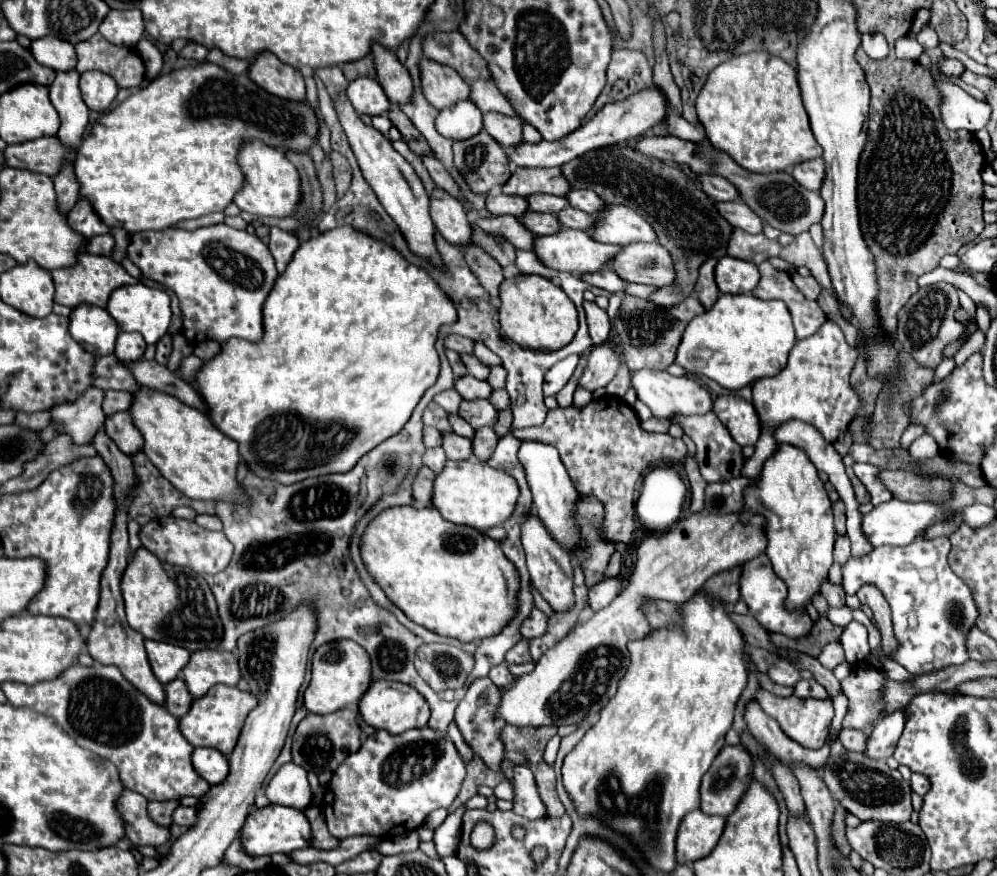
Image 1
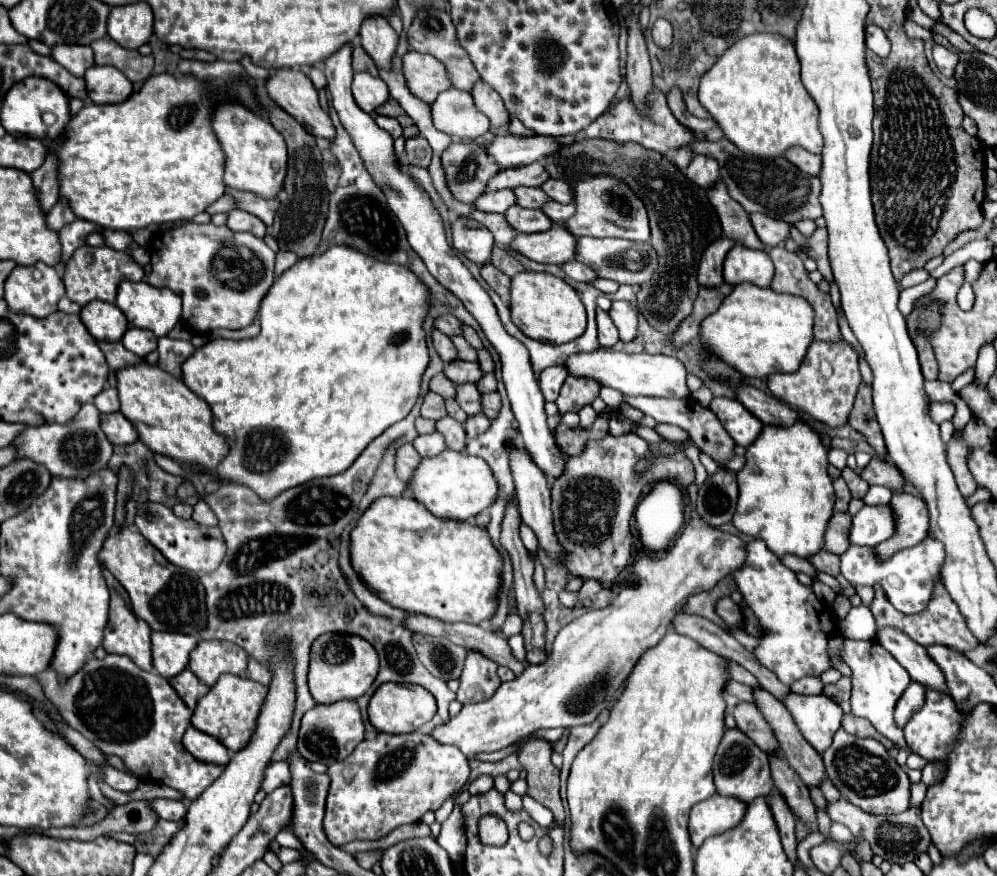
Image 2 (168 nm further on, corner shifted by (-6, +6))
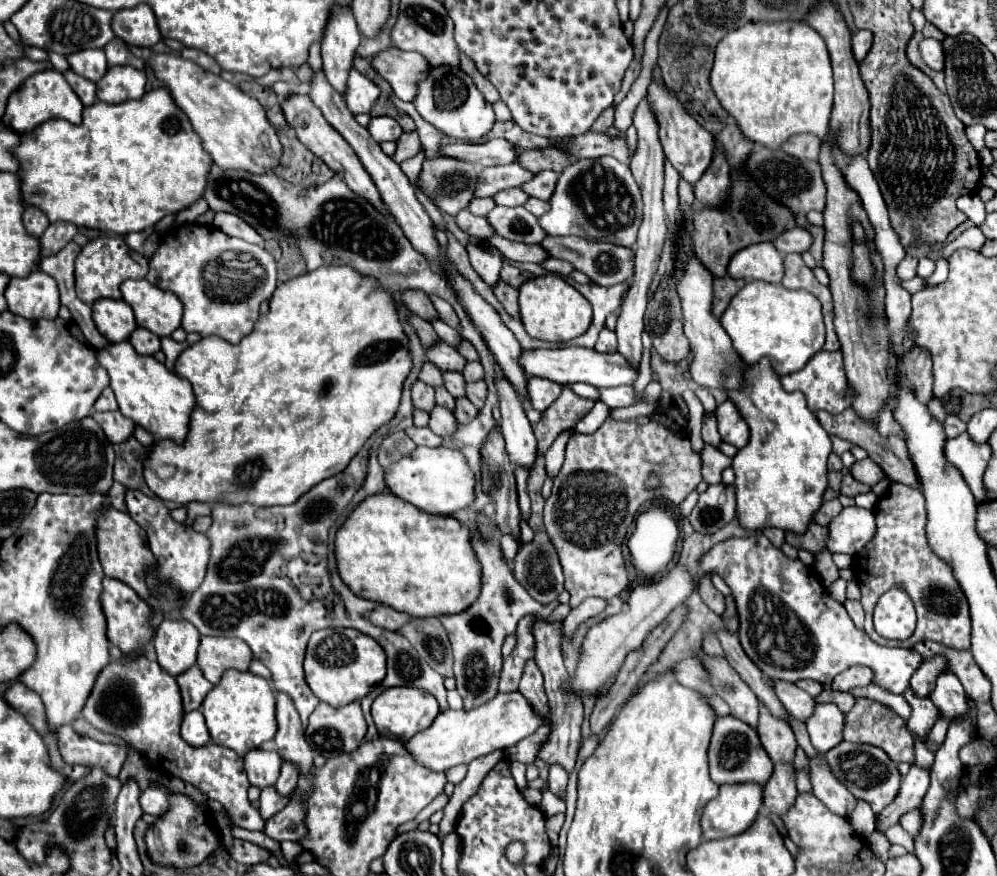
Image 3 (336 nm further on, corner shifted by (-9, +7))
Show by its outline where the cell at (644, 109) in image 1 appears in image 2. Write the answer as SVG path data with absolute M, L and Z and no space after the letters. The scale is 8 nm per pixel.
M502 135L494 137L486 145L486 153L498 163L500 169L512 169L530 165L532 161L544 161L548 155L556 153L560 145L554 137L518 137L518 135Z

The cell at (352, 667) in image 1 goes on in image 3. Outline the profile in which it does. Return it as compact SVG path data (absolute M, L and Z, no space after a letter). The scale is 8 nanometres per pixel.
M327 628L311 636L305 656L305 680L313 694L331 706L361 700L385 678L385 652L367 634L351 628Z

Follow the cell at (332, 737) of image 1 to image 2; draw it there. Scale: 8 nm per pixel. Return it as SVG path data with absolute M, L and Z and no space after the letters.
M336 701L330 705L316 705L302 717L298 735L298 753L308 761L320 761L324 765L344 761L348 753L364 739L364 723L356 701Z

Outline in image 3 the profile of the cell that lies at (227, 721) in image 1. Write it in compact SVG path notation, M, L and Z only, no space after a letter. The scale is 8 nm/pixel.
M227 670L221 682L205 696L201 714L205 716L211 740L219 746L235 750L239 756L245 756L249 750L269 742L277 732L273 688L265 678L251 672Z

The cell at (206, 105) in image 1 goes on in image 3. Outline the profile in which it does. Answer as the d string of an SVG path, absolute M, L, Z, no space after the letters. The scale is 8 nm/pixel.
M165 86L145 92L139 100L121 104L97 102L87 106L79 126L67 120L43 122L31 134L21 136L15 156L21 162L19 176L25 204L43 208L51 222L65 220L121 236L153 228L167 214L177 214L203 198L213 164L211 154L203 150L201 138L193 130L187 114L175 104Z

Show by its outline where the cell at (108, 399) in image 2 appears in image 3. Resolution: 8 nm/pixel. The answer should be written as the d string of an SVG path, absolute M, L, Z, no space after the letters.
M105 388L101 392L101 396L99 396L99 400L95 402L95 410L97 412L105 412L105 410L117 410L117 408L119 406L117 406L117 400L113 396L113 390L111 388Z

